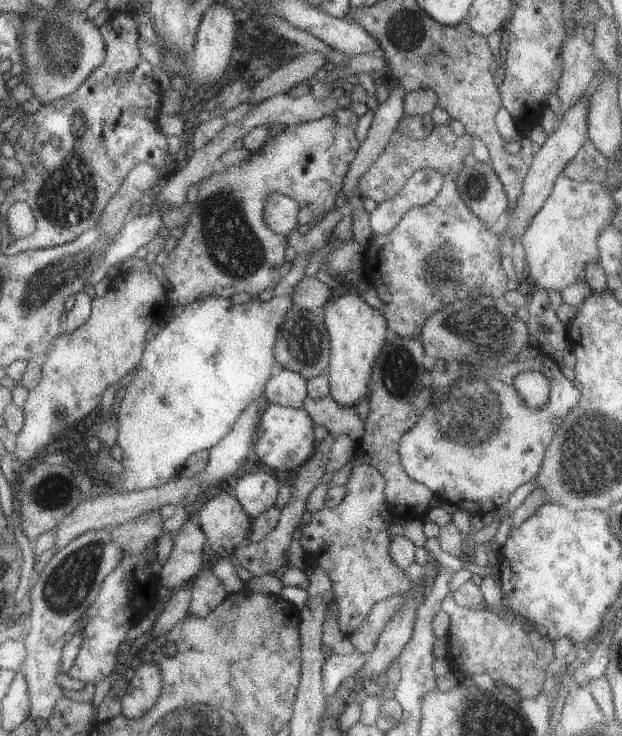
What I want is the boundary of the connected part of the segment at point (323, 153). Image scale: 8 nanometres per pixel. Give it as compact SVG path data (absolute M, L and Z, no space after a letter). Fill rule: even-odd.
M339 110L339 114L329 114L313 122L305 124L289 124L279 136L269 138L267 144L257 150L249 152L247 160L239 166L231 166L223 170L221 174L211 174L207 180L199 182L197 200L193 202L193 212L183 228L181 238L177 240L177 246L169 252L167 260L163 262L163 274L167 282L171 284L171 290L167 292L169 308L179 310L199 298L215 296L215 298L231 298L233 294L249 294L259 296L267 288L275 288L275 284L281 280L281 264L283 252L289 248L285 236L277 236L273 230L269 230L263 222L263 204L267 196L281 194L289 196L299 202L299 226L309 224L313 218L325 216L335 206L337 192L343 186L343 180L351 168L351 162L355 160L355 154L359 150L359 140L355 138L355 126L359 116L355 116L351 110Z

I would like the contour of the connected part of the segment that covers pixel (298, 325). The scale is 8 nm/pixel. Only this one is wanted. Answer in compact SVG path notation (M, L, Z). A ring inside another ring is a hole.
M291 308L285 322L279 328L279 336L277 336L277 342L273 348L273 358L285 370L297 372L305 380L325 374L327 366L329 366L329 334L327 334L323 318L313 312L303 312L303 310Z

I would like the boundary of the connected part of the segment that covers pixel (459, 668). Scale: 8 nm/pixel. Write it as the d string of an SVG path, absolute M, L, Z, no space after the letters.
M449 594L441 602L441 612L449 616L449 630L447 630L447 652L445 652L445 662L449 664L451 672L457 672L455 676L459 682L467 684L473 674L487 674L493 682L503 682L505 686L513 688L517 698L535 698L541 692L541 684L547 680L547 666L553 662L553 642L543 638L539 632L523 632L521 630L521 620L519 624L507 624L501 620L501 616L495 610L487 610L485 606L479 608L461 608L453 596Z

